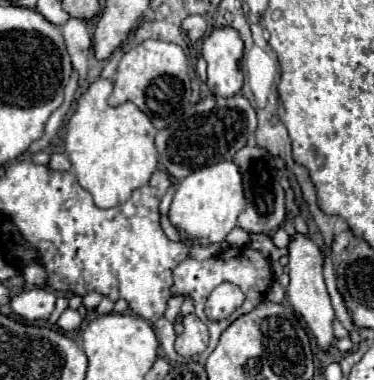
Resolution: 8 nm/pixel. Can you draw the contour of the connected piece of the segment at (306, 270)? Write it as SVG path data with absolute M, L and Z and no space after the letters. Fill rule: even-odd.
M294 234L294 236L290 236L290 244L288 244L290 284L286 288L286 296L288 296L288 302L292 304L292 308L306 320L306 324L314 332L314 336L318 340L318 346L326 350L334 342L334 332L332 332L334 308L332 308L330 296L326 292L322 266L324 266L322 250L318 248L318 244L314 244L310 234Z

